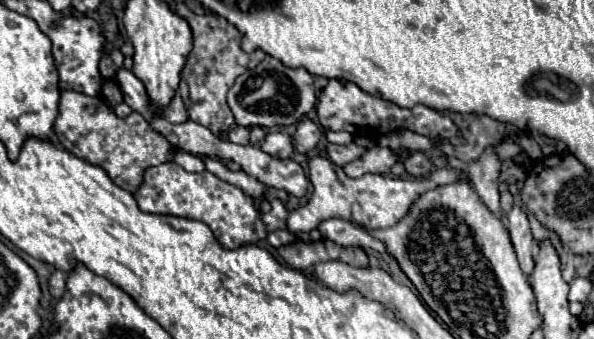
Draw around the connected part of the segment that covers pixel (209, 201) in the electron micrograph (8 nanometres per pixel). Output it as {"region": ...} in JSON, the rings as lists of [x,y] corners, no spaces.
{"region":[[[163,163],[151,167],[145,171],[145,181],[135,193],[135,199],[141,211],[177,215],[207,223],[225,249],[235,249],[245,243],[257,243],[267,237],[267,229],[259,219],[259,211],[255,209],[253,199],[245,195],[239,187],[221,181],[209,171],[187,173],[177,163]]]}

